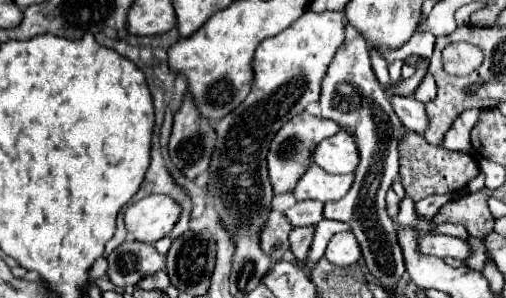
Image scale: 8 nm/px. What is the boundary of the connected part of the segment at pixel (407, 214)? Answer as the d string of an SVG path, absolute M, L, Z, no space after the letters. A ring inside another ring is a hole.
M405 195L403 201L401 201L401 209L399 209L399 215L397 215L397 223L407 223L407 225L413 225L417 223L417 215L415 215L415 203Z

